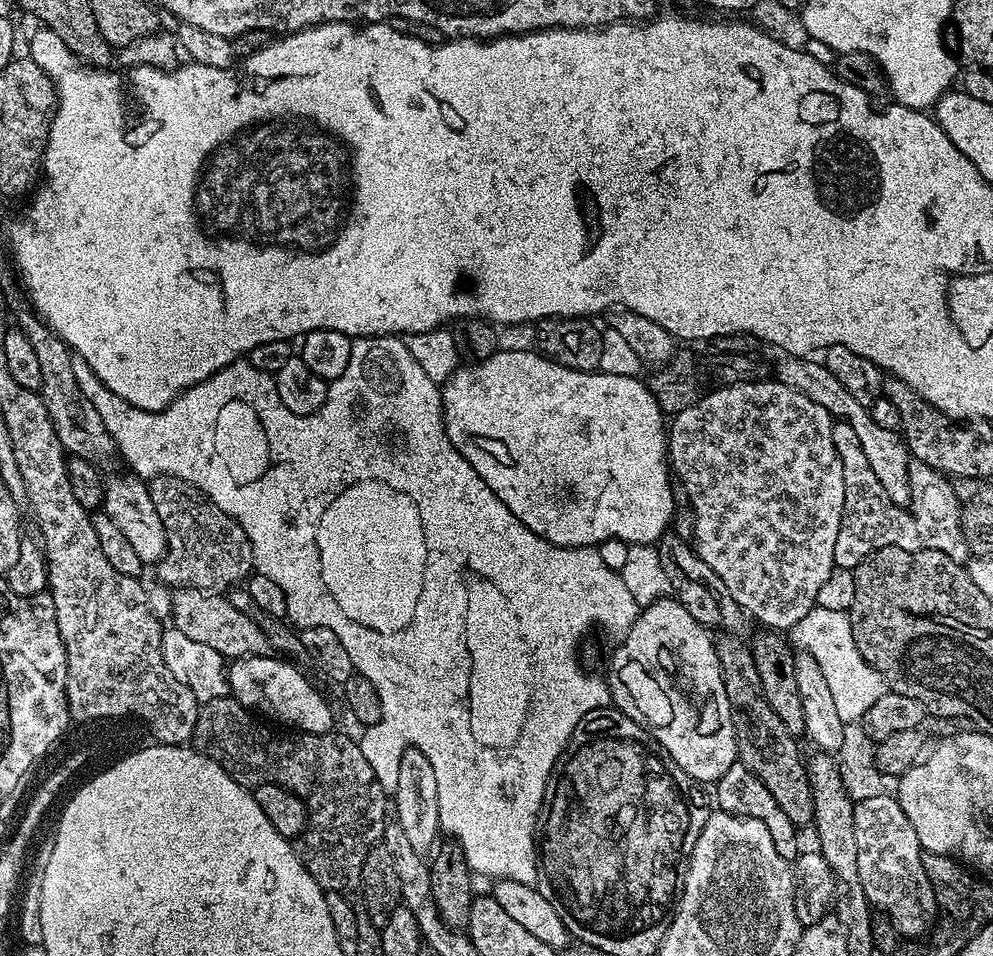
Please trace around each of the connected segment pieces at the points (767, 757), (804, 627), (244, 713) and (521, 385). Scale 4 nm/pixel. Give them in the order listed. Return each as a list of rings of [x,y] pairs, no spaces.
[[[720,634],[714,640],[716,653],[718,654],[718,666],[722,674],[722,686],[726,686],[726,702],[730,706],[730,718],[734,722],[734,738],[736,739],[736,755],[739,763],[746,765],[751,772],[770,790],[774,802],[786,814],[791,824],[806,826],[812,824],[812,787],[808,781],[806,771],[806,760],[800,757],[800,748],[797,737],[782,726],[782,718],[770,710],[770,702],[766,702],[766,694],[762,694],[762,678],[758,678],[758,666],[754,666],[752,649],[745,644],[745,641],[738,636]]]
[[[812,608],[810,614],[806,614],[806,618],[802,618],[802,622],[790,630],[790,640],[799,651],[807,652],[814,662],[818,662],[818,670],[822,670],[822,678],[826,678],[826,686],[830,686],[838,718],[846,722],[863,721],[866,710],[870,710],[870,706],[882,698],[886,685],[883,674],[874,670],[866,658],[862,658],[850,630],[847,612]]]
[[[229,694],[201,703],[192,740],[199,751],[218,762],[218,766],[222,766],[222,770],[226,770],[226,774],[230,774],[230,778],[242,787],[252,790],[258,784],[277,784],[293,792],[308,811],[308,826],[302,837],[304,869],[325,892],[340,892],[348,897],[350,903],[359,905],[362,900],[363,863],[368,852],[381,843],[384,835],[380,831],[380,794],[385,790],[378,778],[374,778],[374,770],[370,770],[370,762],[366,762],[366,754],[362,754],[359,743],[351,735],[339,736],[338,732],[310,734],[281,730],[257,718]]]
[[[524,348],[498,350],[490,358],[465,363],[457,367],[456,373],[442,385],[440,401],[444,407],[444,429],[452,445],[478,470],[478,478],[498,494],[498,502],[522,522],[534,534],[546,542],[563,548],[591,548],[599,546],[608,539],[618,539],[626,545],[655,545],[669,531],[668,523],[676,512],[676,496],[672,493],[674,476],[668,462],[668,433],[666,416],[661,412],[654,394],[643,379],[635,376],[623,377],[617,374],[606,374],[599,370],[579,372],[565,365],[557,364],[536,350],[527,352]]]

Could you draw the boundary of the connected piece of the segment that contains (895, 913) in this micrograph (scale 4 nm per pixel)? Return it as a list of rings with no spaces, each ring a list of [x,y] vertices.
[[[892,794],[862,798],[853,803],[852,809],[854,810],[854,839],[858,846],[858,878],[862,878],[862,890],[866,890],[869,904],[877,913],[887,917],[901,937],[924,935],[927,937],[938,913],[934,890],[926,878],[925,851],[918,842],[918,834],[914,834],[914,826],[910,826],[910,818],[902,814],[902,806]]]

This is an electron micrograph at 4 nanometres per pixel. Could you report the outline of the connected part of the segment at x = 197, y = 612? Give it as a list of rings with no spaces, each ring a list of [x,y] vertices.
[[[180,586],[172,596],[171,623],[193,642],[203,642],[218,650],[225,658],[244,660],[247,656],[266,656],[270,649],[266,634],[256,625],[249,613],[238,610],[224,594],[205,594],[201,589]]]

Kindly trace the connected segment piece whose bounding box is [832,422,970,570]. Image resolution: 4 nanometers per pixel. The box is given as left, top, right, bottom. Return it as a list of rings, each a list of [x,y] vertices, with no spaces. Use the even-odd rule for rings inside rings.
[[[836,422],[832,425],[832,437],[842,462],[844,479],[842,526],[838,530],[838,542],[834,542],[836,567],[855,570],[874,550],[886,546],[898,546],[902,550],[938,550],[959,564],[969,559],[956,485],[949,477],[934,471],[921,460],[912,460],[908,466],[912,513],[904,512],[908,510],[893,504],[882,490],[882,482],[874,478],[874,470],[870,470],[870,462],[866,462],[858,434],[854,434],[848,424]]]

